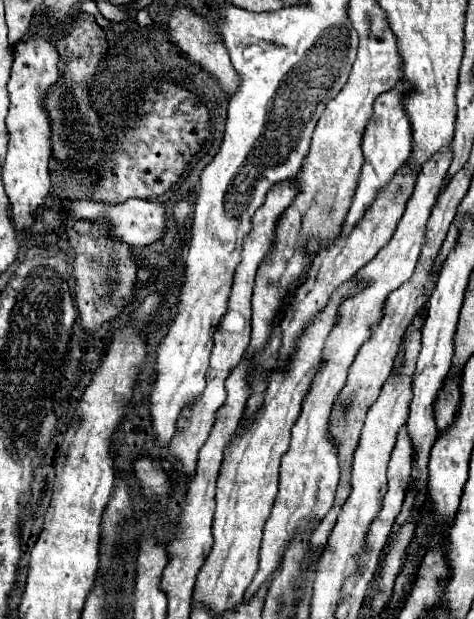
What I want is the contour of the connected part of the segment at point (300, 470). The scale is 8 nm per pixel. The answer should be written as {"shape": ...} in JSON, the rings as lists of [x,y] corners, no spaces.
{"shape":[[[443,150],[443,154],[435,154],[431,162],[423,164],[423,170],[419,172],[417,186],[413,196],[407,202],[407,208],[403,212],[403,218],[399,220],[399,226],[389,240],[387,246],[383,246],[377,256],[363,266],[363,270],[357,272],[359,280],[365,280],[365,288],[347,298],[341,308],[339,308],[339,324],[333,328],[325,342],[325,362],[321,370],[317,372],[313,386],[303,402],[303,410],[299,420],[293,426],[293,436],[291,436],[291,446],[281,458],[281,478],[279,478],[279,494],[275,498],[271,516],[265,524],[263,530],[263,542],[261,542],[261,554],[259,554],[259,572],[255,574],[253,582],[245,590],[245,600],[251,600],[263,582],[269,580],[269,576],[279,570],[283,562],[283,552],[287,550],[287,542],[291,542],[291,534],[299,530],[299,522],[303,518],[321,518],[329,512],[333,506],[337,482],[339,482],[339,464],[337,464],[337,446],[329,438],[327,424],[329,424],[329,414],[333,404],[339,398],[339,392],[345,386],[347,380],[347,370],[355,360],[355,354],[363,346],[363,342],[369,340],[371,336],[371,326],[379,322],[383,302],[389,292],[397,290],[403,282],[407,282],[415,270],[415,264],[419,260],[421,248],[423,248],[423,234],[427,232],[427,218],[431,216],[431,208],[437,202],[437,196],[443,190],[443,182],[447,178],[447,170],[451,166],[451,150]]]}

